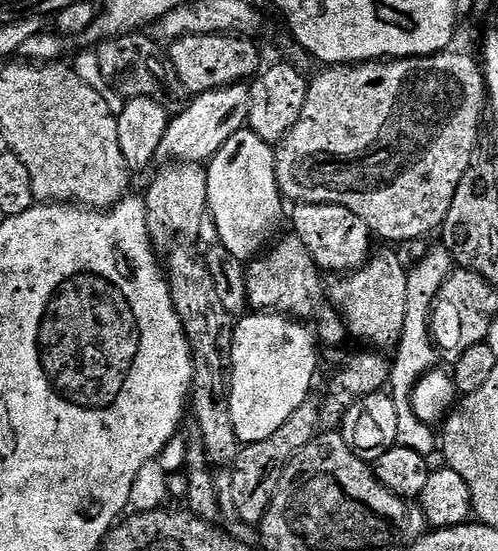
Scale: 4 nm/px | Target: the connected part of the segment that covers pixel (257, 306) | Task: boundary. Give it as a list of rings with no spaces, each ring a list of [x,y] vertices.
[[[293,235],[279,236],[272,247],[246,265],[246,300],[254,311],[277,311],[294,319],[314,317],[327,304],[323,274],[312,259],[308,247]]]

